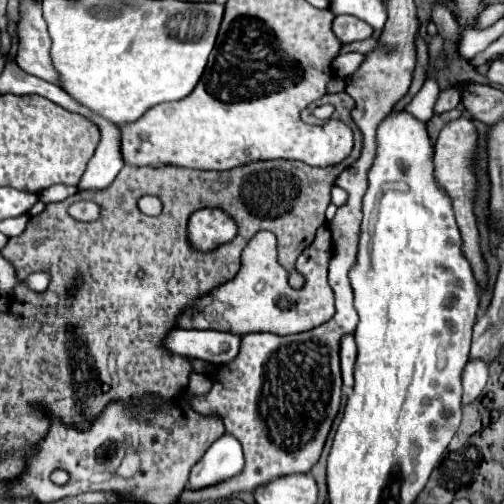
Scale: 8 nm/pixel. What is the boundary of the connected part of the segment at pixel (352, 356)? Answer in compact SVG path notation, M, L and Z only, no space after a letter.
M344 335L340 343L340 365L342 365L342 379L344 387L352 389L352 371L354 371L354 361L356 361L356 341L354 335Z

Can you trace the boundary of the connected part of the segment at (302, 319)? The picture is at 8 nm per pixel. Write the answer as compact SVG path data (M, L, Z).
M320 227L312 245L298 257L296 269L304 275L306 283L302 289L292 289L288 285L288 273L278 263L276 237L270 231L258 231L246 249L242 251L242 265L234 279L212 289L208 295L196 299L192 305L180 313L176 327L184 329L214 329L236 335L268 331L276 335L292 335L326 323L334 315L334 293L328 285L328 259L332 255L330 231Z

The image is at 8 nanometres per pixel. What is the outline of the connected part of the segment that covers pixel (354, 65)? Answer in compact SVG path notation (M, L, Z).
M358 52L340 54L333 60L332 68L336 76L345 78L356 71L362 61L364 55Z

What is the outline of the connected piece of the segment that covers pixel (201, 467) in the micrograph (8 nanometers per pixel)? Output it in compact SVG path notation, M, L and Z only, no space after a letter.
M222 435L208 447L204 457L192 467L188 487L190 489L202 489L214 483L220 483L228 477L234 477L244 467L242 447L238 439L232 435Z

